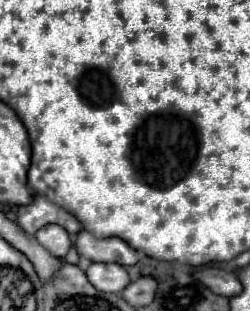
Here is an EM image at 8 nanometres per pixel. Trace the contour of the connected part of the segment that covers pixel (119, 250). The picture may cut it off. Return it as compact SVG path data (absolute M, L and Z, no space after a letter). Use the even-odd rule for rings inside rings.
M81 230L75 240L75 248L81 256L89 258L91 262L115 262L121 266L131 266L137 264L139 252L133 250L127 242L121 238L105 238L99 240L91 232Z

